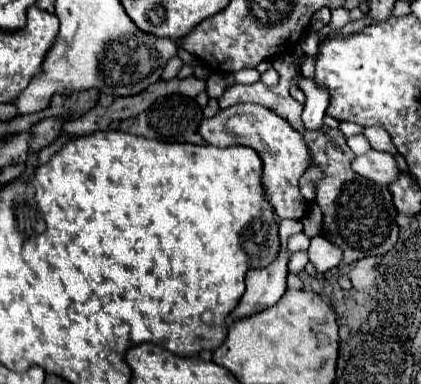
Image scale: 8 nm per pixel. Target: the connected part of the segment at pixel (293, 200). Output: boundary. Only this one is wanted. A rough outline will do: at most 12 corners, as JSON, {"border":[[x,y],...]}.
{"border":[[262,105],[204,119],[218,147],[250,145],[264,161],[266,199],[280,219],[302,219],[304,137]]}

